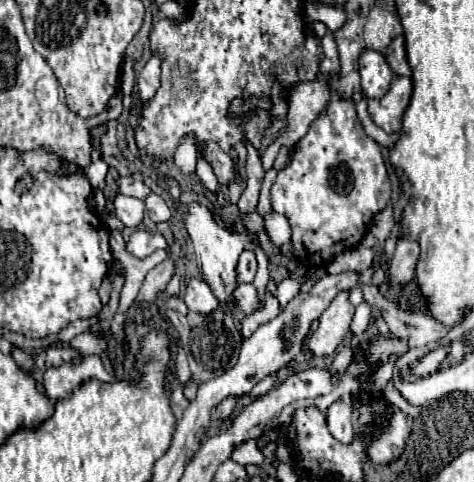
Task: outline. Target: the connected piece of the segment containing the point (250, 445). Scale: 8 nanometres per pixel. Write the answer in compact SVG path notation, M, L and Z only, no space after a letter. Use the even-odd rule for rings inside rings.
M249 439L245 444L235 448L231 459L242 466L263 463L265 457L257 446L257 440Z

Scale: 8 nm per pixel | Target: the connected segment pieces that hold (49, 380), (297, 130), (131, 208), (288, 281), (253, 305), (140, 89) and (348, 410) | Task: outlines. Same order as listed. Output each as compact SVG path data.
M97 355L85 357L81 363L65 363L61 367L47 369L43 375L43 387L49 401L59 401L65 397L71 397L73 389L87 379L99 379L99 381L113 381L113 377L105 371L101 359Z
M319 75L313 81L301 83L297 87L293 87L291 95L289 95L289 127L287 133L279 135L263 153L261 161L265 169L271 169L279 147L283 145L293 145L297 143L309 129L309 125L317 119L317 115L321 115L321 111L327 107L329 103L329 75Z
M117 195L115 201L115 217L125 225L125 227L139 227L143 217L145 217L145 203L135 199L135 197L127 197L127 195Z
M286 278L281 283L279 283L277 285L277 297L280 307L286 307L291 298L299 293L300 287L301 283L291 278Z
M241 283L237 287L237 311L243 313L253 313L261 307L261 299L257 295L257 289L253 283Z
M153 53L153 57L145 63L145 67L137 75L137 93L143 107L153 99L159 89L159 75L161 75L161 55Z
M341 399L335 401L333 405L329 405L329 409L327 409L329 431L341 443L349 443L353 439L351 415L353 415L353 405L349 405L349 403L341 401Z

